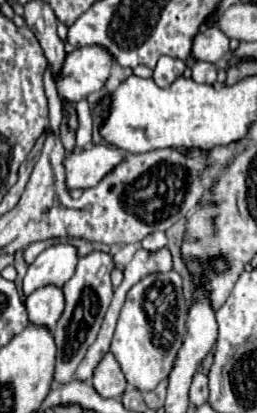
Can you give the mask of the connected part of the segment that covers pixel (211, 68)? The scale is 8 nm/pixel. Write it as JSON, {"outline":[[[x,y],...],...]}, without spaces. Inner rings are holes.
{"outline":[[[195,62],[193,66],[193,80],[195,82],[205,82],[205,84],[215,84],[217,78],[217,66],[211,62]]]}

